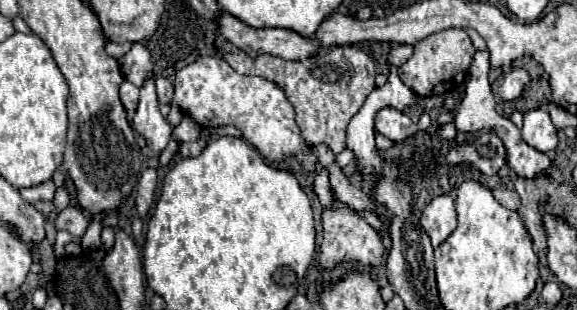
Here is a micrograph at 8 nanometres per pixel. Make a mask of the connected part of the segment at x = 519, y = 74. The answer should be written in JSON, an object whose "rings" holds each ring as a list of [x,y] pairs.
{"rings":[[[515,68],[509,74],[505,74],[501,88],[499,88],[499,96],[503,100],[515,100],[521,96],[527,84],[529,84],[529,72],[525,68]]]}

